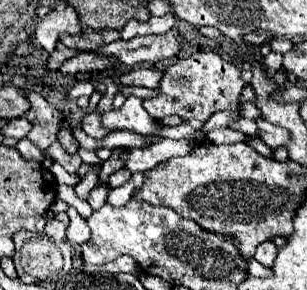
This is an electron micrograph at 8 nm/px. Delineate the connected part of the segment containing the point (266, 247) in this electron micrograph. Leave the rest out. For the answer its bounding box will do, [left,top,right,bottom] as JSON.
[253,240,279,266]

